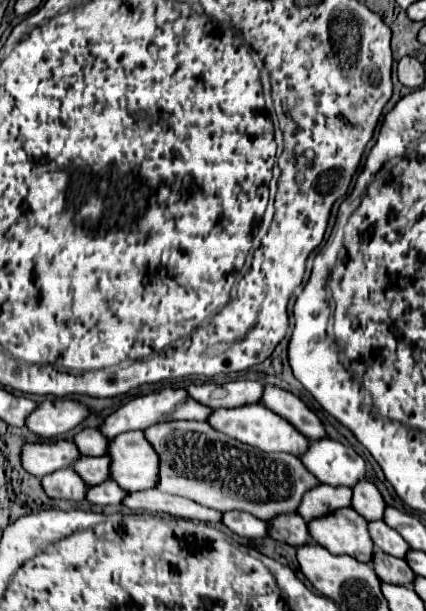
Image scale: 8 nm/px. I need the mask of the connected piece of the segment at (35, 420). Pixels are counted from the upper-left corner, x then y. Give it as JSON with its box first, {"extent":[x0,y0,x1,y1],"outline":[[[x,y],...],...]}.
{"extent":[26,400,90,438],"outline":[[[44,400],[36,412],[28,416],[26,426],[42,438],[54,438],[76,428],[88,414],[90,410],[76,400]]]}

